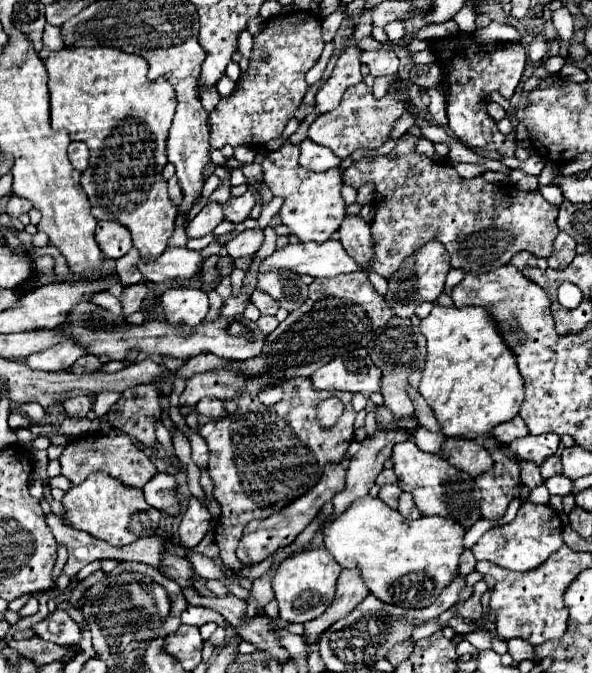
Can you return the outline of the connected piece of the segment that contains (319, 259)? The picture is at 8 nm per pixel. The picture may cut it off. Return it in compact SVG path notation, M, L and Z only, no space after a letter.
M327 240L321 244L305 242L305 244L287 244L281 250L275 250L271 256L263 260L259 270L295 270L297 274L323 276L333 278L343 272L359 272L361 264L347 254L339 240Z

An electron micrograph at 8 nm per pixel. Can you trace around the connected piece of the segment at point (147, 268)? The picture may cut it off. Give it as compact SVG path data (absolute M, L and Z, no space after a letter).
M167 248L161 258L151 262L139 262L139 270L145 280L161 286L181 286L197 276L201 268L201 252L189 248Z

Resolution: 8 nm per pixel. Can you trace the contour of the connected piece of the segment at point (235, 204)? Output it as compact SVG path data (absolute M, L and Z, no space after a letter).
M245 192L243 196L239 198L231 198L229 204L223 206L225 210L225 218L231 220L231 222L243 222L247 216L249 216L249 210L253 208L255 200L253 200L253 194L251 192Z

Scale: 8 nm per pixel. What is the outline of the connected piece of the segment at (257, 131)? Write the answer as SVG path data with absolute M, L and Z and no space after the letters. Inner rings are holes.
M291 12L267 20L263 30L255 36L247 76L243 82L239 80L233 94L221 98L217 108L209 114L211 148L221 148L225 144L233 148L257 146L277 140L307 92L305 74L319 60L323 46L321 20L311 12ZM263 52L267 52L267 56L263 56Z

